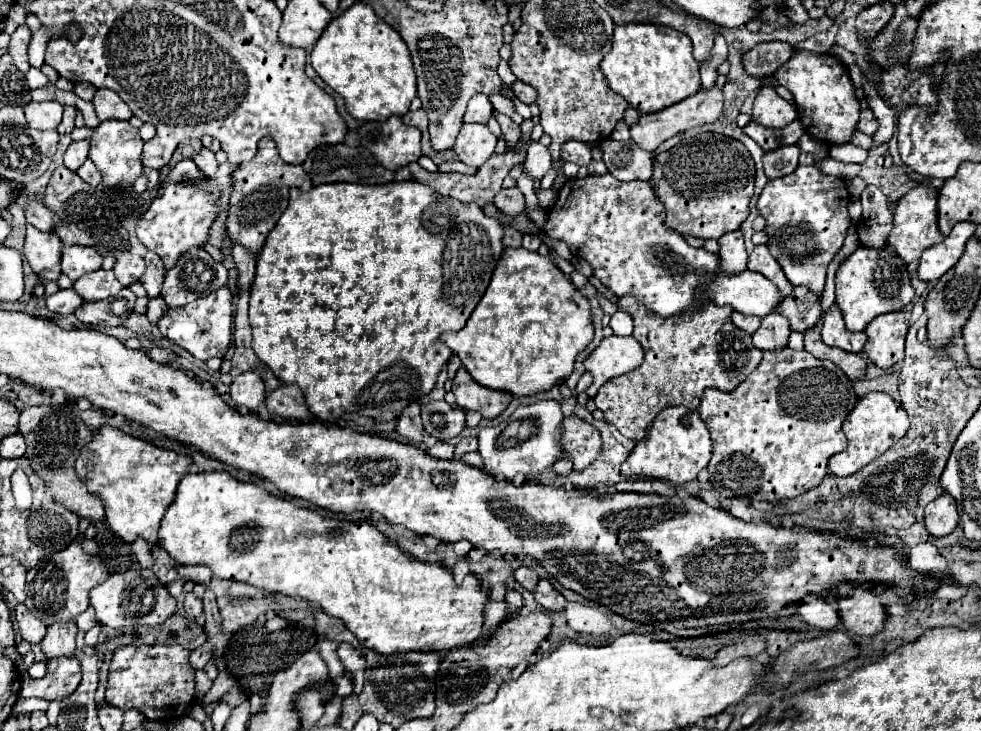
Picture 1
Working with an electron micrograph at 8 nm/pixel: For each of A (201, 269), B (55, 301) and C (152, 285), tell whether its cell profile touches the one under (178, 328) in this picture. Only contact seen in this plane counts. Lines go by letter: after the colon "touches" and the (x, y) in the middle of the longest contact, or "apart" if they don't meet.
A: touches (198, 298)
B: apart
C: apart

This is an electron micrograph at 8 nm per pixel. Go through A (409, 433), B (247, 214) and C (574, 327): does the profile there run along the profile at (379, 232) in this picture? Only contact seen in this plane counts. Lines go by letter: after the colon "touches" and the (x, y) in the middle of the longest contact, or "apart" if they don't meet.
A: touches (408, 406)
B: touches (278, 218)
C: touches (472, 310)

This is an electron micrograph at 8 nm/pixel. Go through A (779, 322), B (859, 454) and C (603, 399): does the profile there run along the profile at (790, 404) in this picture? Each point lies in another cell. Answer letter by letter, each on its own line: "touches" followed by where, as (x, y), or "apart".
A: touches (776, 350)
B: touches (844, 435)
C: touches (734, 388)

